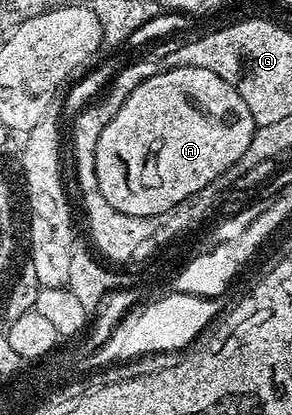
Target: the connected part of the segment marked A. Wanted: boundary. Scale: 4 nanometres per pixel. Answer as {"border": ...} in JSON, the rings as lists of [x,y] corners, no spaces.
{"border":[[[196,65],[166,69],[164,73],[145,79],[141,87],[121,103],[117,115],[109,119],[109,127],[101,131],[95,152],[97,187],[101,187],[105,201],[125,215],[161,215],[161,211],[169,211],[179,198],[189,199],[189,195],[213,183],[221,171],[233,167],[233,163],[245,155],[245,147],[249,147],[249,139],[253,139],[256,128],[249,107],[245,107],[245,99],[241,99],[233,86],[225,83],[214,69]]]}

